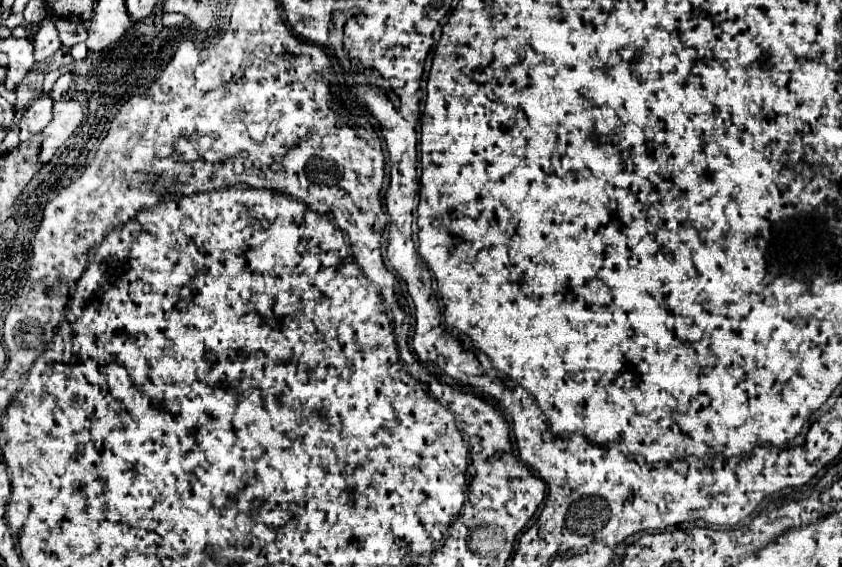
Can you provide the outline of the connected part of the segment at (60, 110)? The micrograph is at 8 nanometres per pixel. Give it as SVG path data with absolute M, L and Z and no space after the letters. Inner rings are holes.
M61 99L53 103L53 119L43 129L43 149L41 149L41 163L53 159L53 155L63 149L65 141L75 135L79 125L83 123L85 113L81 103L73 99Z

